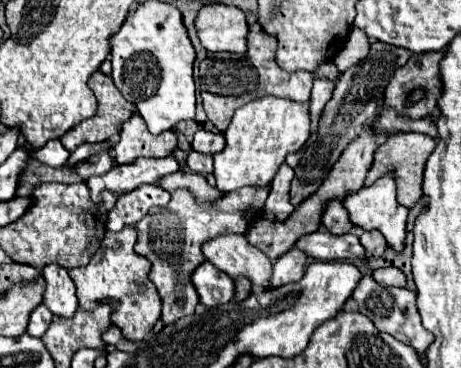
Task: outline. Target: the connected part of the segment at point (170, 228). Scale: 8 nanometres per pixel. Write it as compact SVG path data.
M243 187L241 191L227 193L225 199L211 211L203 211L193 203L193 197L187 191L175 191L167 207L153 207L137 225L137 253L145 255L151 261L149 279L155 283L163 299L161 321L165 325L175 323L185 315L193 315L199 303L199 295L189 279L193 269L205 261L201 245L223 233L245 233L247 223L241 217L245 207L261 207L269 195L269 187Z

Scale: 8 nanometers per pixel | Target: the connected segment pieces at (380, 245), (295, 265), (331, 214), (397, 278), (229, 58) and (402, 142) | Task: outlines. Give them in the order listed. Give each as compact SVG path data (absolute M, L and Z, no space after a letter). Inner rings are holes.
M351 229L351 231L359 237L361 245L365 245L365 249L369 251L369 259L377 259L385 253L387 241L381 235L381 231L377 231L377 229L375 231L355 231L355 229Z
M297 249L281 255L281 259L277 259L273 263L269 289L277 289L277 287L285 285L287 281L301 279L301 275L305 271L305 263L307 263L307 255L301 255L301 251L297 251Z
M331 199L331 201L325 203L323 215L321 215L321 223L325 225L327 231L333 231L335 235L347 233L353 227L351 221L349 221L347 211L341 207L341 201L339 199Z
M383 267L383 269L375 269L373 277L379 279L379 283L385 285L395 285L395 287L407 287L407 277L399 267Z
M251 31L249 33L249 43L247 43L247 53L235 55L235 53L211 53L207 59L201 61L199 73L201 73L201 97L203 97L203 107L209 117L209 121L225 133L233 111L243 107L249 101L255 101L265 95L275 95L283 99L291 99L297 103L307 103L309 93L313 87L313 75L309 71L295 71L289 73L281 69L275 61L275 51L277 51L277 39L273 35L267 35L265 31Z
M395 133L395 135L389 135L387 141L383 145L377 147L375 151L375 161L373 161L373 167L369 169L367 173L367 179L365 179L365 185L371 185L375 183L383 173L389 173L389 171L395 171L397 173L397 199L401 205L405 207L413 207L423 191L421 191L421 181L423 181L423 169L425 169L425 161L429 159L429 155L433 153L433 147L435 147L435 139L431 139L429 135L423 135L423 133Z

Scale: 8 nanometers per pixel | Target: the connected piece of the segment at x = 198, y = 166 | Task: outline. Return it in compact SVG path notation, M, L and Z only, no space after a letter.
M191 151L189 157L187 157L187 167L193 173L207 175L207 173L213 171L213 157L211 155L205 155L205 153L199 153L199 151Z

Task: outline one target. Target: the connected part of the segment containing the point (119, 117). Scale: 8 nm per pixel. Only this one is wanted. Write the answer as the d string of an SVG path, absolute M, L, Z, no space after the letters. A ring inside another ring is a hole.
M97 71L89 79L89 87L99 103L97 113L91 119L81 121L61 137L61 143L67 151L75 151L83 143L99 143L107 141L113 135L119 135L121 125L135 113L133 103L129 103L117 91L113 79L105 73Z

